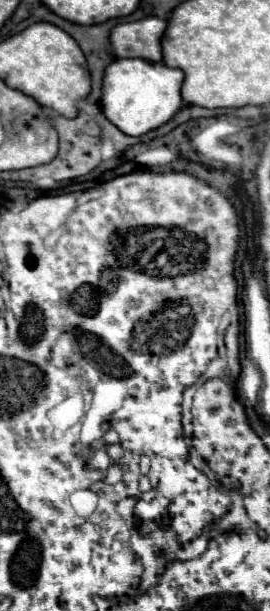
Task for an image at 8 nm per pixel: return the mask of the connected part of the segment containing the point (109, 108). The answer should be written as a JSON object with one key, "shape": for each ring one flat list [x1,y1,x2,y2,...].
{"shape":[[139,58,115,60,105,68,103,78,103,114,125,134,141,136,169,122,183,106,181,86,185,74,177,68,169,68,163,62,147,62]]}

